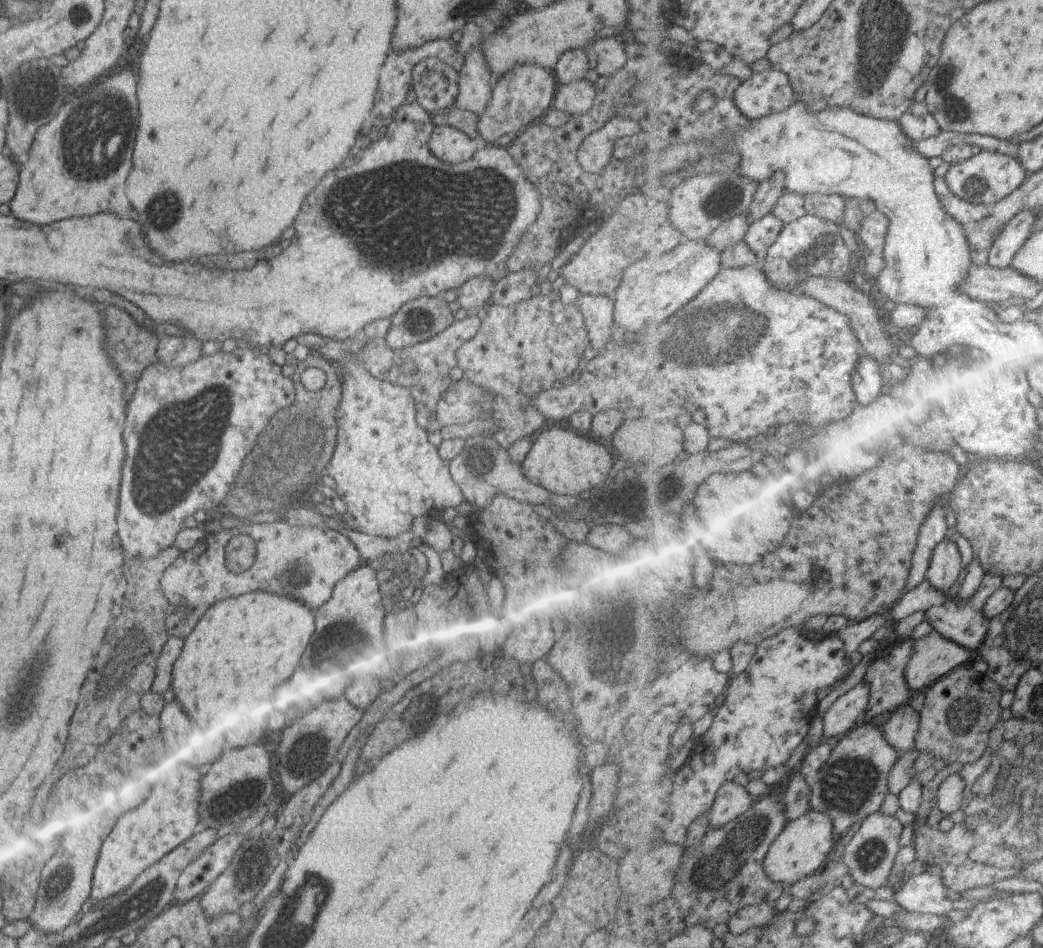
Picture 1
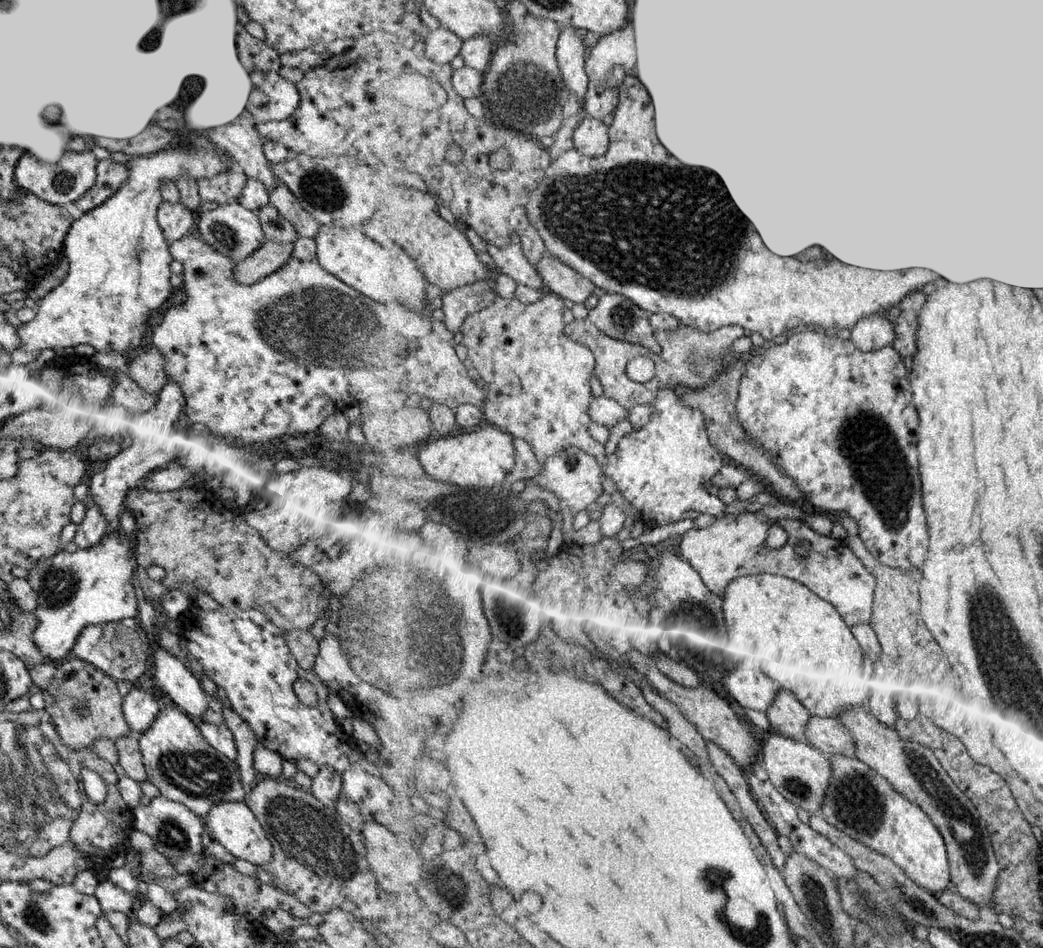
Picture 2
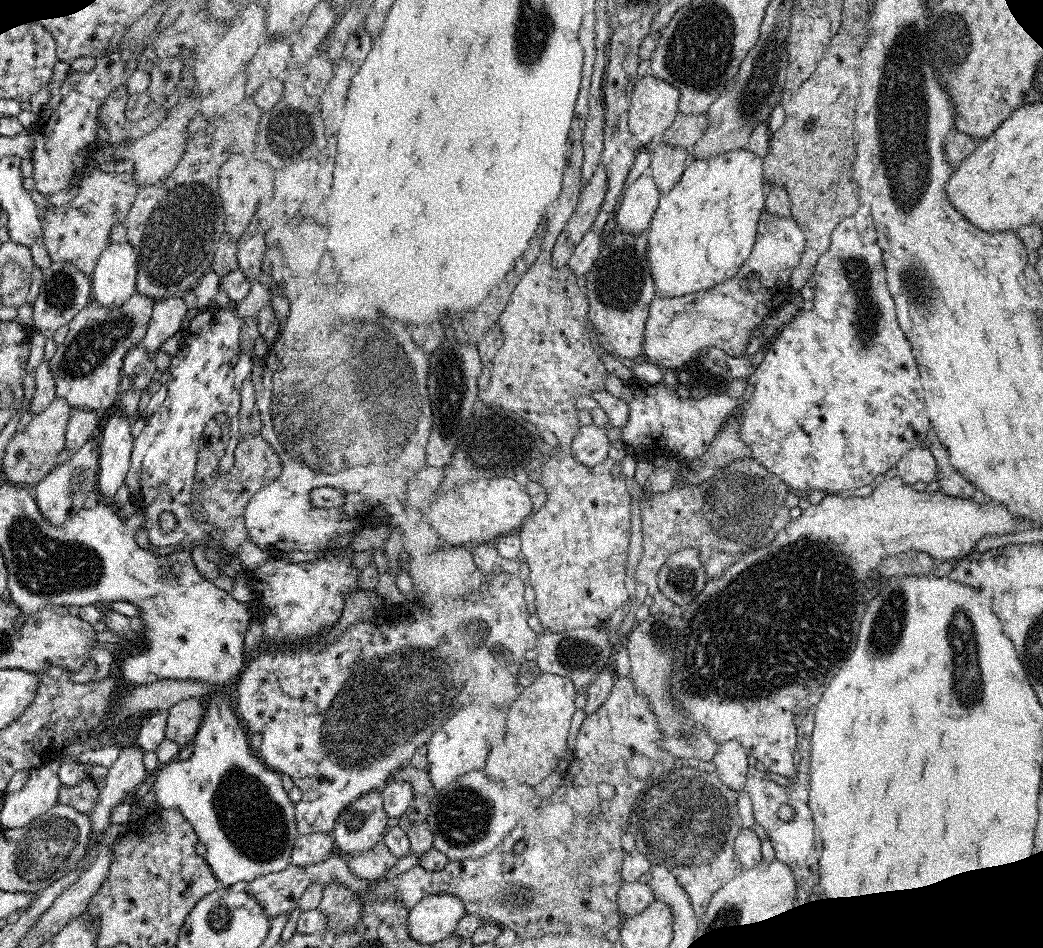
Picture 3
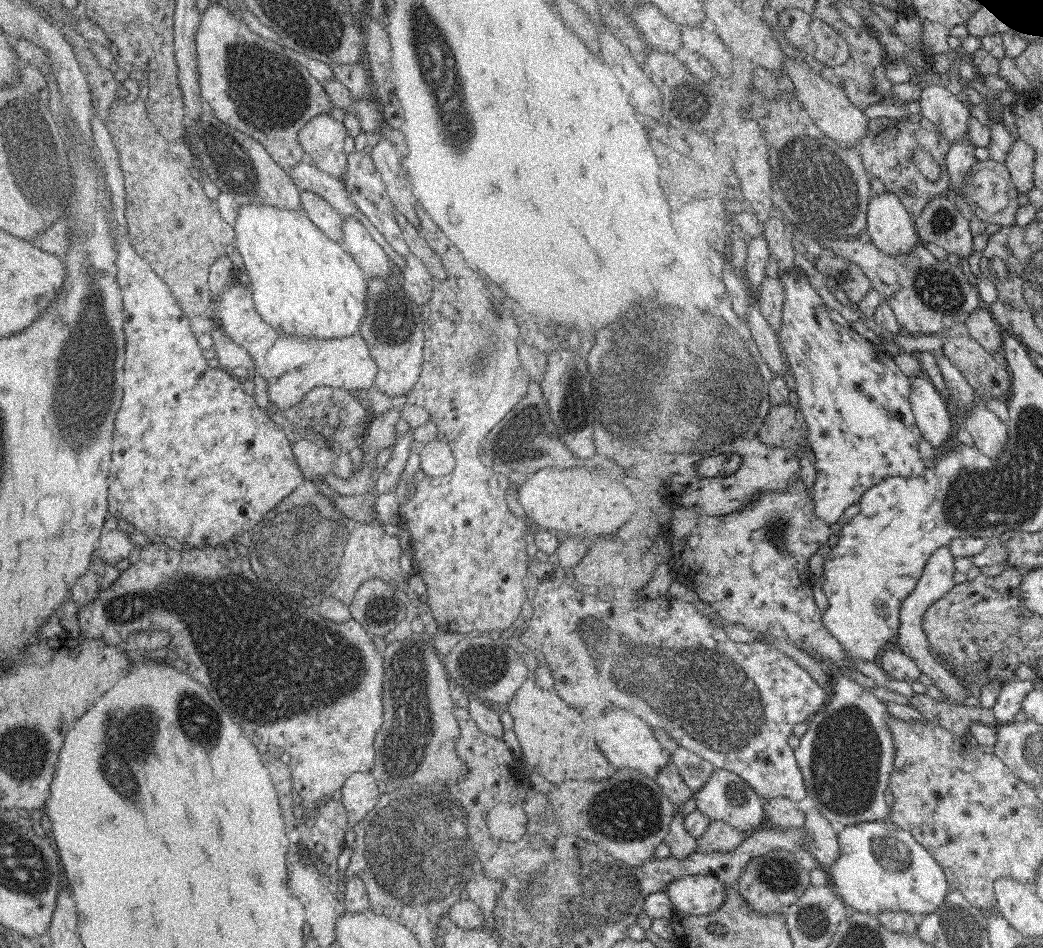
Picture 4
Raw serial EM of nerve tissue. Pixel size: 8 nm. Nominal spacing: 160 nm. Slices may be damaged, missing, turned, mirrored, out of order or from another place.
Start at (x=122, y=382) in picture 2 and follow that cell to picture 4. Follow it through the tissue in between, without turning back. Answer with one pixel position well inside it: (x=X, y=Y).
(x=897, y=665)

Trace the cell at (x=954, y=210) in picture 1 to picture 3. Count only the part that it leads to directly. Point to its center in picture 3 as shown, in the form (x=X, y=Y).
(x=560, y=870)

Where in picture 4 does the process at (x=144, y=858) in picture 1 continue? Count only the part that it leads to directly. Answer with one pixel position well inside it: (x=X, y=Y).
(x=251, y=84)

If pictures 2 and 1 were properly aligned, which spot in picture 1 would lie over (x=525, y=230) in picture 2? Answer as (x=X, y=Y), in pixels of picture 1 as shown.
(x=516, y=229)

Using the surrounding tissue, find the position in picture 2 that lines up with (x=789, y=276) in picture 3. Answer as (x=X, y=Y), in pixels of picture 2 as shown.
(x=839, y=549)

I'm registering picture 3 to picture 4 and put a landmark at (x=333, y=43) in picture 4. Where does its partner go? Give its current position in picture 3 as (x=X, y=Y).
(x=628, y=16)

